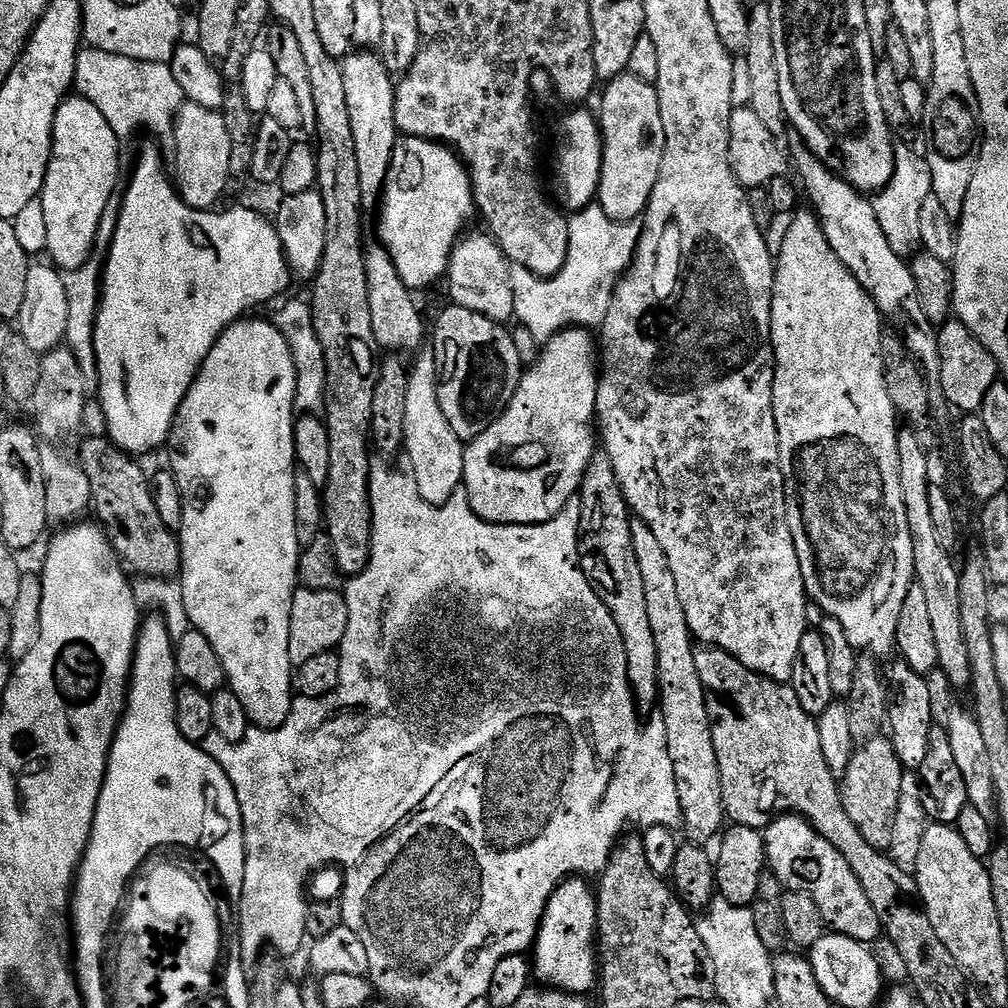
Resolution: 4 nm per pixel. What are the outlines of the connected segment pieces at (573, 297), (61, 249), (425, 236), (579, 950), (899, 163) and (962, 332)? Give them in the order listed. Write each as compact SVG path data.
M593 202L569 217L570 250L562 270L556 276L541 277L524 266L510 266L517 323L545 344L555 332L568 327L589 330L604 324L617 281L627 271L643 225L639 221L610 219L599 203Z
M72 94L61 104L52 131L52 161L44 179L39 200L46 213L46 252L60 270L85 264L93 255L100 223L108 212L108 203L120 180L120 141L102 118L102 110L79 94Z
M417 136L397 139L379 208L379 243L390 254L394 266L398 266L402 282L413 290L445 279L444 267L465 231L464 223L477 211L472 178L463 160L448 145Z
M569 878L554 890L536 930L530 963L535 979L549 989L588 994L598 984L596 892L587 879Z
M897 147L894 172L887 186L873 197L873 206L886 240L894 252L905 258L911 257L920 248L919 217L926 197L932 193L930 166L923 155L912 148Z
M958 318L949 319L939 325L938 358L940 359L940 385L944 397L953 409L960 414L979 413L982 402L986 398L986 390L998 382L998 365L996 359L978 342L978 338Z

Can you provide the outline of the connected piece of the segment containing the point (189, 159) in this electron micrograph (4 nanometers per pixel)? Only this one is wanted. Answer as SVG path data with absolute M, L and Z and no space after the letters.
M185 102L174 113L174 127L170 136L171 139L176 139L174 183L177 192L192 209L213 209L220 196L223 197L226 193L230 161L230 135L223 122L222 112L215 108Z

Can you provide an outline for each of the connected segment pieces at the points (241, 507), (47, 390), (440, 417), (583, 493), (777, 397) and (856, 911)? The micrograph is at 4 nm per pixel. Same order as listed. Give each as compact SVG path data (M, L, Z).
M241 318L235 324L231 324L224 333L216 339L216 344L210 350L210 354L206 354L206 358L202 362L199 372L196 374L196 381L190 386L190 390L186 394L186 398L182 402L182 406L178 410L178 414L172 423L172 434L168 437L167 447L172 448L172 464L170 471L176 475L178 486L182 490L182 498L184 499L184 513L182 514L182 526L178 533L180 541L180 571L178 573L178 581L181 584L182 595L186 602L186 614L189 615L191 627L197 632L206 634L206 638L210 642L210 646L214 646L214 650L218 654L218 658L222 658L222 666L226 677L227 687L232 689L234 694L238 694L238 702L242 702L243 708L246 710L249 721L257 728L280 728L286 722L286 718L292 709L294 699L294 669L290 662L290 610L294 602L294 594L298 587L298 577L300 574L300 554L302 545L298 534L296 533L296 515L294 514L294 486L296 485L296 474L298 465L296 463L296 451L294 450L294 426L296 425L297 413L294 411L296 407L296 367L294 366L294 358L290 354L290 346L271 319L268 320L248 320L252 318Z
M61 346L41 355L38 390L34 390L30 407L32 407L32 416L36 419L35 431L43 439L45 436L52 443L40 444L42 478L46 482L46 514L49 525L52 526L68 526L79 521L83 517L80 515L87 508L89 511L92 504L90 478L86 478L79 459L72 457L71 460L56 445L63 440L64 436L74 435L83 426L84 407L88 404L88 392L90 392L90 386L84 381L84 375L78 366L78 358L74 358L71 349Z
M431 347L419 349L420 357L416 365L411 365L408 373L408 389L406 390L406 418L404 419L404 447L408 452L408 460L412 463L410 475L415 480L422 498L431 504L444 504L454 494L454 490L464 482L464 449L465 441L450 430L450 422L446 422L446 414L442 414L442 406L438 402L436 389L436 356Z
M598 450L590 458L586 472L580 483L580 569L586 574L594 594L610 610L610 618L614 618L614 626L618 626L618 634L622 638L622 646L626 654L626 670L628 682L632 685L632 696L636 700L637 709L641 713L657 707L660 698L658 682L658 646L654 646L654 630L650 630L650 617L646 611L646 593L642 586L642 573L638 571L638 558L634 555L634 542L630 539L630 526L633 515L630 513L624 491L620 488L618 474L614 474L614 462L610 462L610 454Z
M800 210L793 215L789 234L774 263L776 281L772 291L772 353L776 356L776 373L772 383L772 405L774 422L778 426L780 469L786 494L786 518L790 526L790 538L794 538L798 566L802 566L804 594L811 603L821 608L825 616L834 618L834 622L842 625L852 648L873 658L893 655L902 602L906 600L906 594L915 581L916 571L914 542L910 542L910 525L906 523L906 502L902 502L902 482L898 470L898 417L894 402L890 402L890 394L886 394L886 378L880 353L880 340L886 334L885 329L880 329L882 317L878 306L870 298L870 294L866 294L858 278L854 278L854 274L850 274L846 266L842 266L838 254L830 250L830 242L826 242L826 234L820 229L816 213L811 210Z
M785 814L775 817L772 823L763 829L762 835L767 867L778 877L785 889L810 894L810 898L814 898L814 902L818 902L818 910L822 910L825 925L835 935L845 936L869 946L875 945L876 939L881 939L880 919L874 906L866 898L858 878L854 878L854 870L850 870L850 866L846 866L846 858L842 858L842 854L838 854L838 850L834 850L834 846L830 846L830 842L826 842L826 838L819 836L803 816Z

